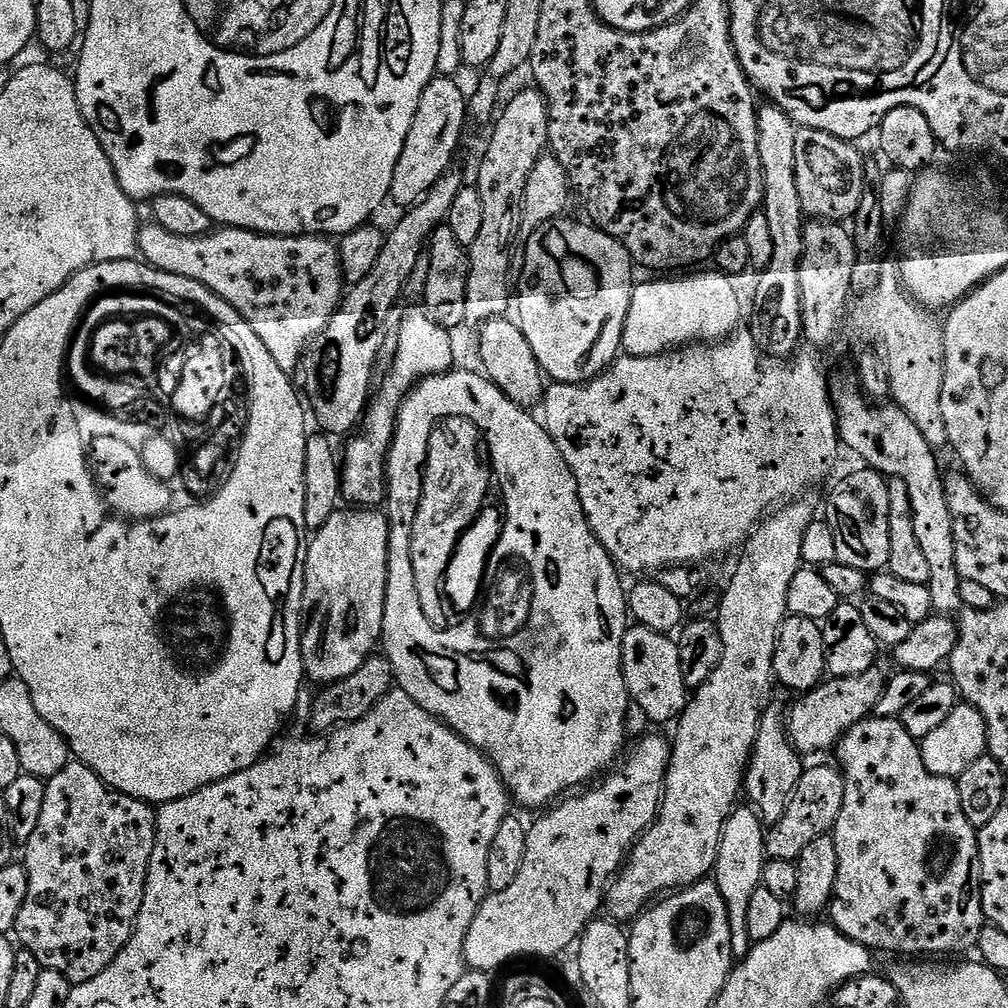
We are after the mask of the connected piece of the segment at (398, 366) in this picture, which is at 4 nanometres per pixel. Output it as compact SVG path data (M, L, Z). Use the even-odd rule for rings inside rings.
M423 307L412 308L401 318L400 333L394 336L396 357L392 360L392 372L385 374L381 384L379 381L358 431L347 441L349 444L344 452L342 448L340 491L349 505L376 510L385 503L388 494L388 451L392 449L400 406L404 397L420 381L430 376L442 376L453 367L452 336L453 333L434 322Z

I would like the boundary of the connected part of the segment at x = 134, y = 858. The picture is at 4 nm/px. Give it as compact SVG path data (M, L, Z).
M70 762L65 768L58 770L58 774L54 774L46 781L44 789L46 799L42 802L42 818L38 818L38 827L35 828L34 834L30 834L27 844L22 848L24 852L22 863L28 875L28 885L26 886L26 902L22 902L22 910L18 910L14 936L20 948L30 950L30 954L38 958L41 968L58 970L58 974L62 974L67 980L73 982L98 978L98 974L102 974L102 970L106 970L106 966L110 966L110 962L118 958L126 942L130 942L132 928L140 916L150 866L150 854L154 854L157 809L147 804L145 800L130 798L126 794L115 792L106 782L102 782L102 778L98 778L98 774L94 774L94 770L90 770L90 766L79 762Z

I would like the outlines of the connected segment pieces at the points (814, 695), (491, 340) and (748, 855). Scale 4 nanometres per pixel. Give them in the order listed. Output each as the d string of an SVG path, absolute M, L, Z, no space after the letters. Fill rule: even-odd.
M877 666L862 674L837 676L825 679L810 692L803 693L802 698L787 713L788 736L792 745L801 754L807 752L824 752L835 749L840 739L858 722L869 719L882 698L882 690L889 678L887 671Z
M515 319L483 321L480 332L480 364L483 375L487 376L520 408L535 409L543 401L546 391L546 377L538 366L538 358L534 358L534 350L530 350L530 342L526 342L526 334L522 334L519 323Z
M737 806L732 809L730 818L724 823L722 838L718 846L714 882L722 894L722 902L726 902L726 910L730 914L732 954L736 958L747 956L754 943L746 930L746 909L750 907L750 898L754 895L754 890L762 887L762 870L766 859L765 835L766 825L760 819L759 812L751 806Z

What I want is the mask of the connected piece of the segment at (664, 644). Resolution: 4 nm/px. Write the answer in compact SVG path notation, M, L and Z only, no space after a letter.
M639 626L629 627L622 642L622 674L633 705L636 704L656 724L680 719L690 699L690 689L682 678L679 643L671 635Z

